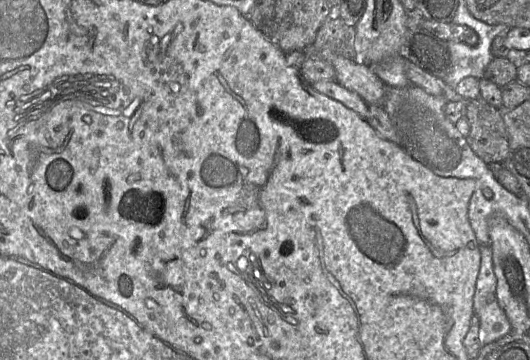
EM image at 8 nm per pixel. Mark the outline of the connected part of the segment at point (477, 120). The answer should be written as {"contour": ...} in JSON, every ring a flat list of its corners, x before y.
{"contour":[[481,97,472,99,467,105,470,132,466,140,473,152,487,164,503,163,508,156,509,143,503,111]]}

